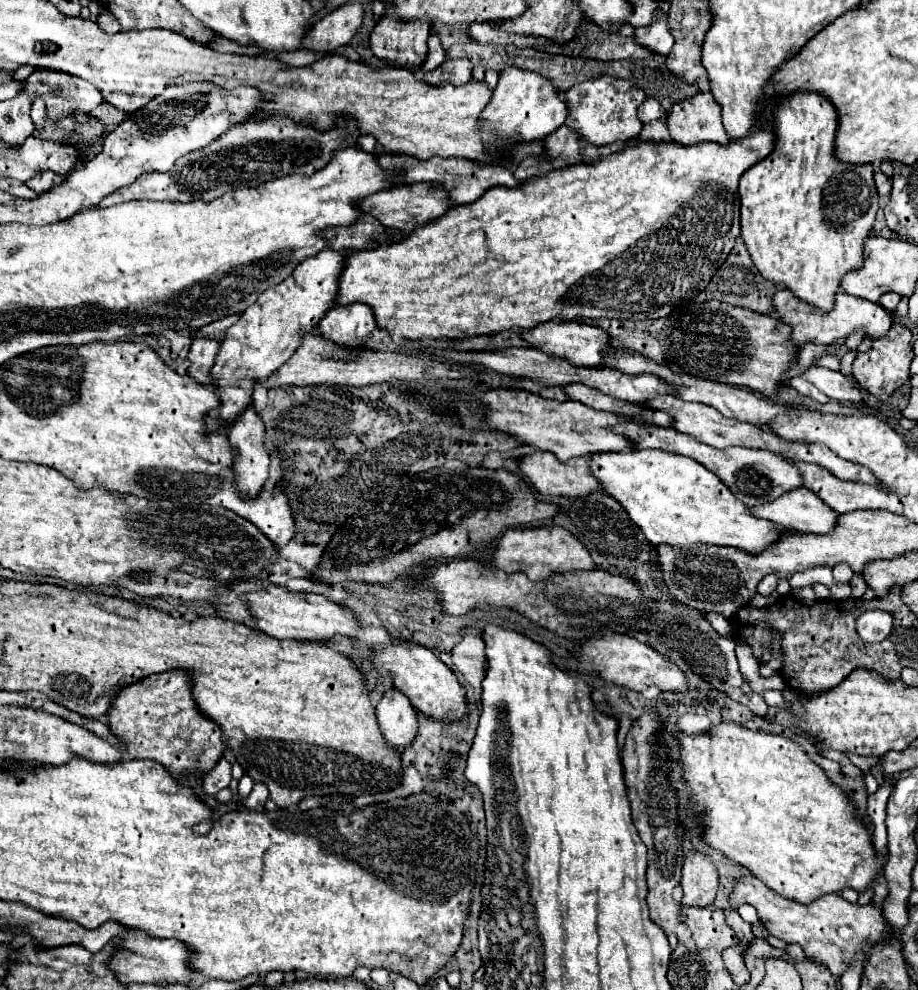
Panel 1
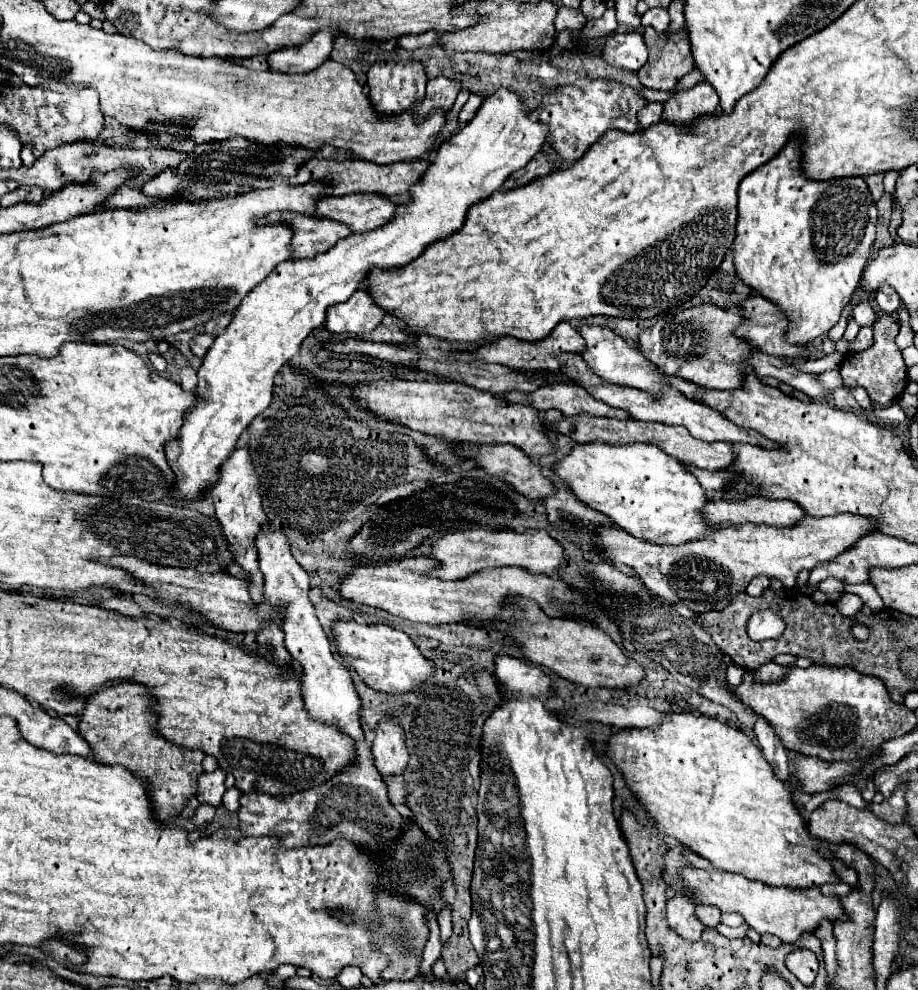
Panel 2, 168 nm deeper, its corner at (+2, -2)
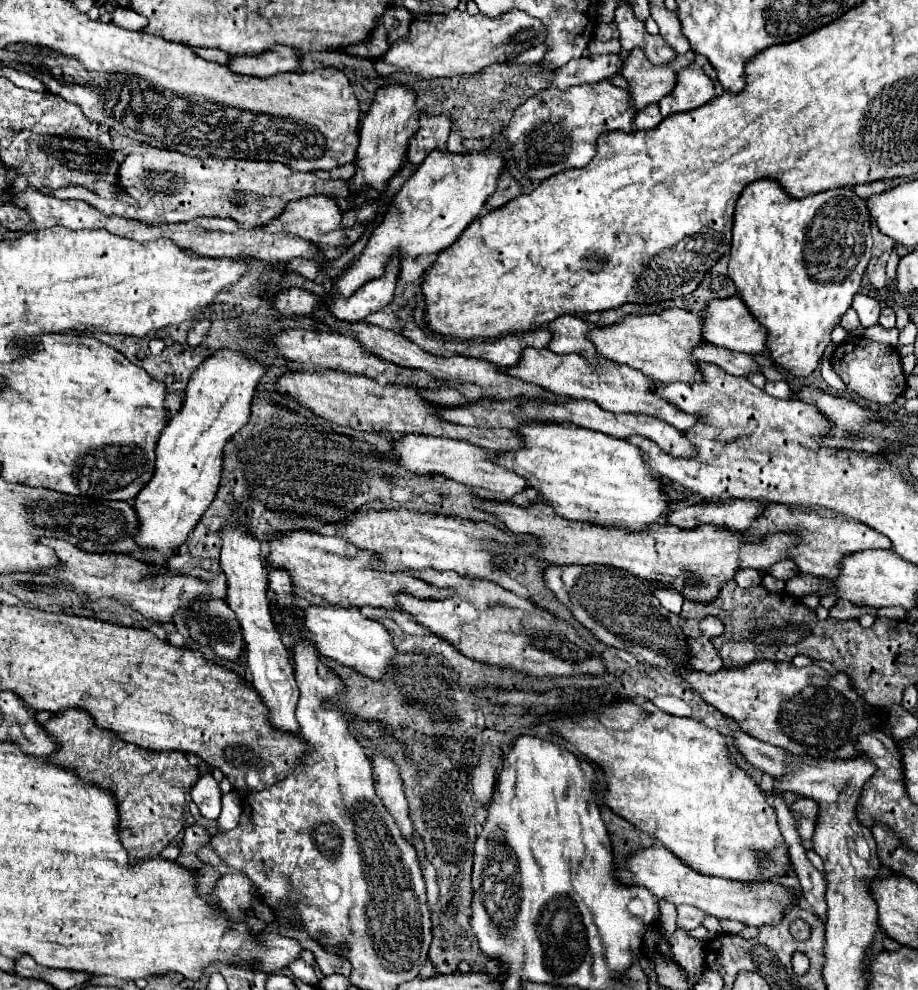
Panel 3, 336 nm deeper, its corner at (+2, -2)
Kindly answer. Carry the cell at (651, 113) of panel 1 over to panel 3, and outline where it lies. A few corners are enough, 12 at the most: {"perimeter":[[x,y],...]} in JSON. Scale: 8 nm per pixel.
{"perimeter":[[658,104],[636,114],[636,126],[656,128],[664,118]]}

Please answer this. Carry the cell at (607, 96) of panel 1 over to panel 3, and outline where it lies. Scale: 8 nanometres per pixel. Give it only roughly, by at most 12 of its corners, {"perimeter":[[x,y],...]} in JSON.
{"perimeter":[[604,80],[538,92],[500,134],[522,176],[586,166],[630,132],[628,92]]}

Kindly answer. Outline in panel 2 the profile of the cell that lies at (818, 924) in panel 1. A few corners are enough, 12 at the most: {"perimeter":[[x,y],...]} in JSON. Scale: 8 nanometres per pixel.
{"perimeter":[[680,870],[696,904],[740,912],[794,944],[846,920],[818,888],[770,888],[724,870]]}

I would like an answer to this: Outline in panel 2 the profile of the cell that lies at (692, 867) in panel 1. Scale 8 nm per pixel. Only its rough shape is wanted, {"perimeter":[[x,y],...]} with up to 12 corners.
{"perimeter":[[684,892],[666,904],[668,924],[686,940],[698,940],[704,924]]}

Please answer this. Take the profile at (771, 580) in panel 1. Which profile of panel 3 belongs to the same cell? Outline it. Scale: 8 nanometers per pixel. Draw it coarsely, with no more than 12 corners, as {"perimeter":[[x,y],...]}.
{"perimeter":[[742,568],[734,576],[742,588],[762,582],[762,574]]}

